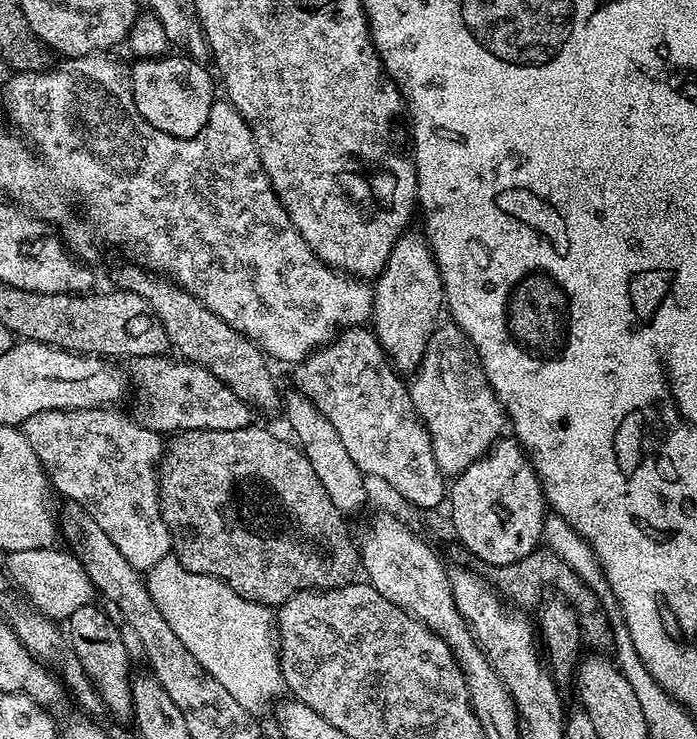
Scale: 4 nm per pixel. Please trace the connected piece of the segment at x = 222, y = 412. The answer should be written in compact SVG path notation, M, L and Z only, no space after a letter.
M138 356L135 357L134 364L136 364L136 369L133 370L130 376L136 379L136 412L134 411L135 419L139 420L142 426L146 426L151 430L151 432L157 434L163 434L163 432L168 432L167 434L179 434L182 432L193 432L194 430L242 430L243 428L253 427L254 420L254 410L246 402L242 402L242 398L238 398L238 394L234 394L234 390L230 390L230 386L226 386L217 378L209 368L204 368L200 364L193 364L183 358L175 358L176 360L164 360L168 358L163 358L159 356Z

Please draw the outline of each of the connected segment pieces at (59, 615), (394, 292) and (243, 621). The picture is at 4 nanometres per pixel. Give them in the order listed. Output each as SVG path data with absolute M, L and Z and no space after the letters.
M50 547L38 551L14 551L5 557L9 579L44 616L57 622L67 621L70 614L90 602L90 585L80 560L69 551Z
M409 230L398 238L390 258L374 280L371 327L393 368L401 374L415 373L423 360L432 332L441 323L445 307L444 283L432 257L432 247L419 231Z
M169 554L162 558L162 562L158 562L158 566L148 569L146 583L150 598L154 600L154 606L158 606L158 614L162 614L166 626L174 630L178 642L182 642L182 646L190 650L190 654L204 667L206 674L226 686L226 691L234 697L238 706L253 714L260 714L267 704L275 705L285 695L278 640L274 635L274 612L271 607L242 598L218 578L186 570L186 566L178 562L175 554Z

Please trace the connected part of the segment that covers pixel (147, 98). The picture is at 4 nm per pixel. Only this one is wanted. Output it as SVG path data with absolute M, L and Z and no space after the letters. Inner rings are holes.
M165 54L154 60L137 59L136 65L131 65L134 106L138 106L138 114L142 114L142 118L146 118L150 126L162 130L162 134L189 140L203 130L210 118L214 76L200 65L203 63L199 59L189 58L184 54L172 55Z

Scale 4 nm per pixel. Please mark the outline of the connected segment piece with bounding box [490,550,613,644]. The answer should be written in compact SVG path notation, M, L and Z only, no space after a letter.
M537 550L518 562L495 569L491 574L493 576L490 576L490 580L496 591L517 609L529 610L528 608L534 607L537 603L536 608L545 599L544 591L547 588L553 588L556 591L553 593L563 597L576 611L585 641L589 640L592 644L604 644L612 640L613 625L609 621L607 612L601 610L600 599L584 585L582 578L578 578L578 574L574 574L574 570L570 570L570 566L566 562L562 562L562 558L558 558L554 553Z

